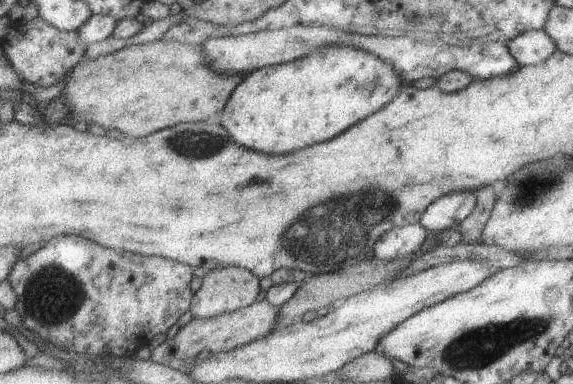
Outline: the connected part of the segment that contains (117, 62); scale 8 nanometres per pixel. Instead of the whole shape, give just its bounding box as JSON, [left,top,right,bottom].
[62,38,244,137]

